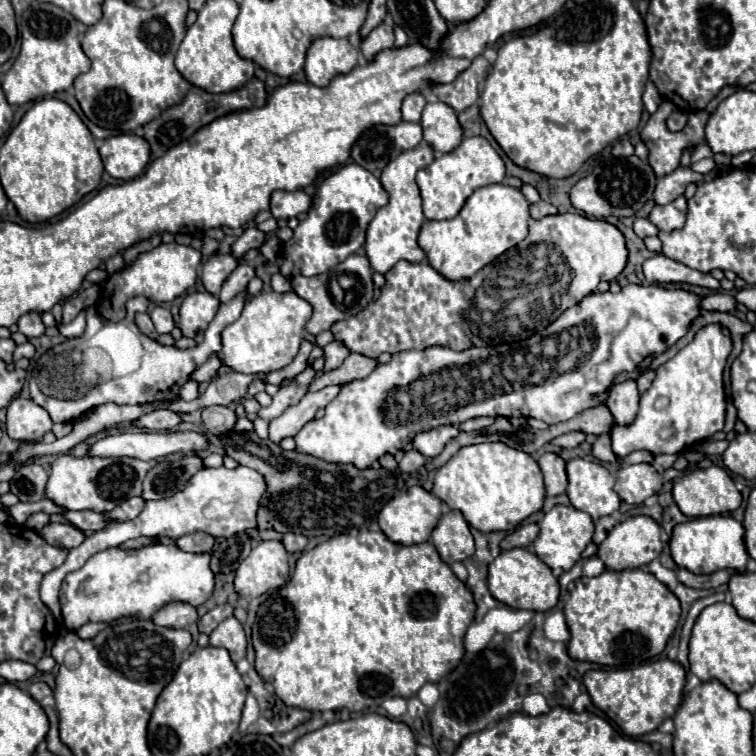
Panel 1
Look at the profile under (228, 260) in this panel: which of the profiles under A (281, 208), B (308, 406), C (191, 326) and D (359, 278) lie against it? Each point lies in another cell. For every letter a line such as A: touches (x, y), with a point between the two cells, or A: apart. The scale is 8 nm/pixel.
A: apart
B: apart
C: touches (210, 293)
D: apart

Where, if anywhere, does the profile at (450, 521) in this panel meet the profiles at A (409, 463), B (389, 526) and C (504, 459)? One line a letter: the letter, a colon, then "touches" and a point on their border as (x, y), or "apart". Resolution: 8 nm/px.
A: apart
B: touches (436, 525)
C: touches (462, 514)

